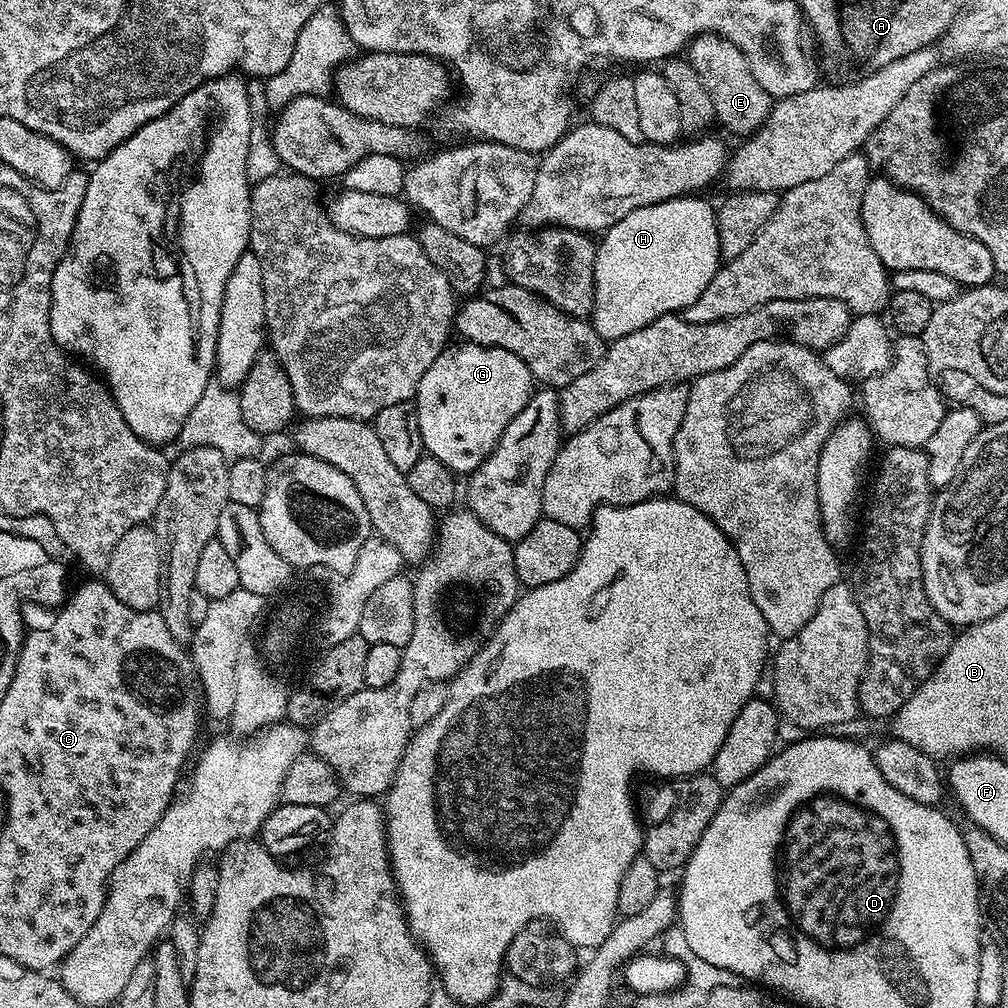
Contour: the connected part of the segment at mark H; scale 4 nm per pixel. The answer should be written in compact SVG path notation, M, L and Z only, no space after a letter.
M696 194L675 196L673 200L636 208L603 233L594 258L594 308L590 322L605 342L634 334L634 330L642 330L642 326L663 316L683 313L710 286L714 274L722 267L718 222L716 208L700 198Z

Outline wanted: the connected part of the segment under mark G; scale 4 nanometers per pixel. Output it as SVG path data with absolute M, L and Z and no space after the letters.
M453 343L422 374L414 405L423 451L457 474L471 474L494 450L506 426L526 406L534 391L532 371L510 350Z

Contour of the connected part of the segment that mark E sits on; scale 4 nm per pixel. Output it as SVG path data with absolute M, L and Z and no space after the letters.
M713 32L698 35L689 44L686 58L696 69L698 78L702 78L702 86L706 86L710 102L714 102L719 123L737 132L740 138L751 136L764 125L764 119L772 112L774 97L758 84L745 55L732 42Z

